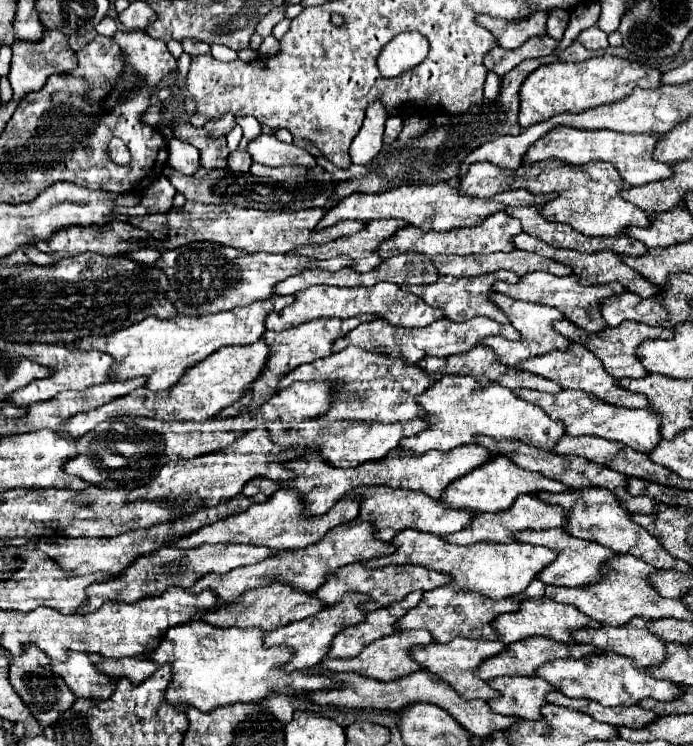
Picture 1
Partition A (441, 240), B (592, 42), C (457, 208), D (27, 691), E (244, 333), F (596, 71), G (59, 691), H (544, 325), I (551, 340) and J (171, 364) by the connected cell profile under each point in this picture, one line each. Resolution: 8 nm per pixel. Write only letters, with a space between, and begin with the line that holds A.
A
B
C
D G
E J
F
H I

